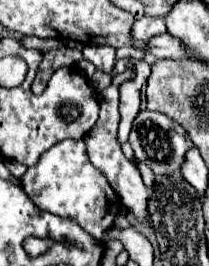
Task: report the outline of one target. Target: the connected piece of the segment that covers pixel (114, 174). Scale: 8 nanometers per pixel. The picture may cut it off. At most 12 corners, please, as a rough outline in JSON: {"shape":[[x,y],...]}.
{"shape":[[116,75],[100,93],[100,119],[88,133],[88,157],[104,171],[120,203],[150,223],[146,185],[118,141]]}

